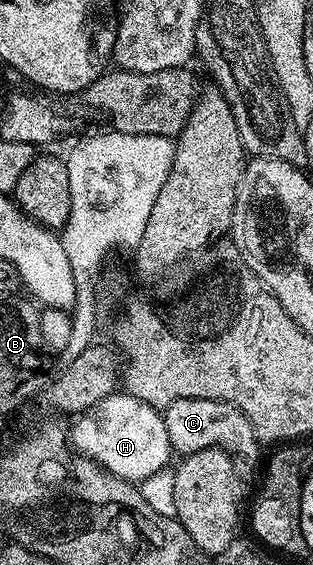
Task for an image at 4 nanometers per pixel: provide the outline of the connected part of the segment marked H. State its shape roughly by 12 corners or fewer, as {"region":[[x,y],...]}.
{"region":[[117,393],[75,416],[70,443],[139,485],[174,455],[163,414]]}

